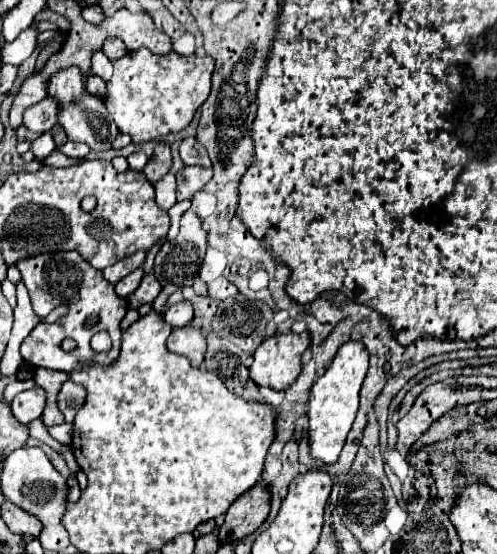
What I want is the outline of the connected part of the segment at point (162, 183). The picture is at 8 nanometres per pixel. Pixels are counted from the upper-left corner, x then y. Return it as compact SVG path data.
M172 172L164 174L156 184L156 204L162 206L164 210L168 210L170 206L174 206L176 202L176 178Z

